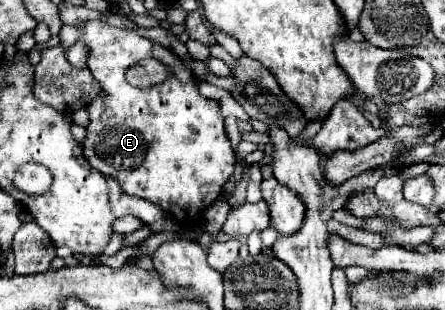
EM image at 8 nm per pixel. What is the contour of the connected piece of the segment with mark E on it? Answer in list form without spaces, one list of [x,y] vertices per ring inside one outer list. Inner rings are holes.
[[[83,19],[77,25],[81,27],[79,41],[89,47],[87,67],[101,87],[101,95],[87,107],[89,125],[85,127],[87,135],[81,143],[87,163],[103,175],[117,179],[125,193],[143,197],[169,211],[181,225],[197,225],[201,219],[203,205],[213,203],[219,197],[225,181],[235,171],[235,153],[225,133],[223,117],[219,115],[219,105],[213,99],[201,97],[197,79],[185,61],[181,61],[175,53],[161,47],[159,43],[145,39],[135,29],[121,29],[109,25],[105,19]],[[147,57],[159,59],[165,65],[173,67],[173,77],[147,89],[131,87],[125,81],[127,67]]]

